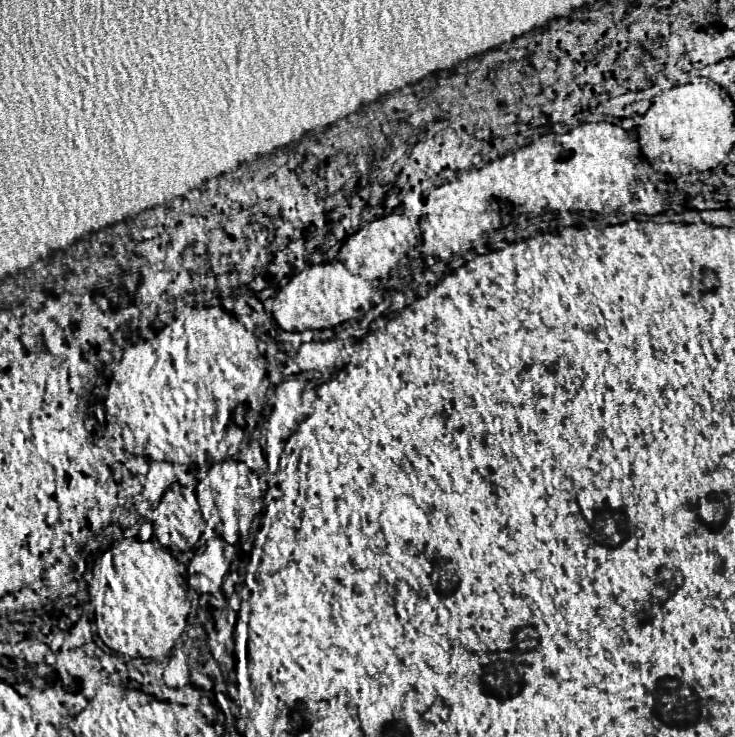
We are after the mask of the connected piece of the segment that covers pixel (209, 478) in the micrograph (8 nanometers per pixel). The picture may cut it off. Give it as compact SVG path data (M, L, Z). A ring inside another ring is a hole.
M222 461L222 463L216 463L206 473L206 477L202 477L198 481L196 497L198 497L200 509L204 513L204 519L214 525L214 529L220 533L220 537L224 537L228 543L234 543L238 539L238 535L242 535L248 529L250 517L252 517L252 507L258 501L262 501L264 487L262 487L260 479L246 467L246 463Z

